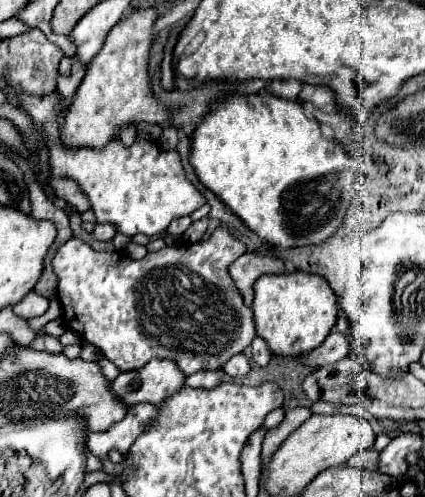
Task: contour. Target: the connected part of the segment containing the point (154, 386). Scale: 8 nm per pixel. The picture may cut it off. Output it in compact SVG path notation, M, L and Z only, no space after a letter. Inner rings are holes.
M153 358L141 370L121 372L115 380L111 380L111 392L125 406L133 406L139 402L161 404L167 396L175 394L183 388L185 376L177 370L175 362Z

